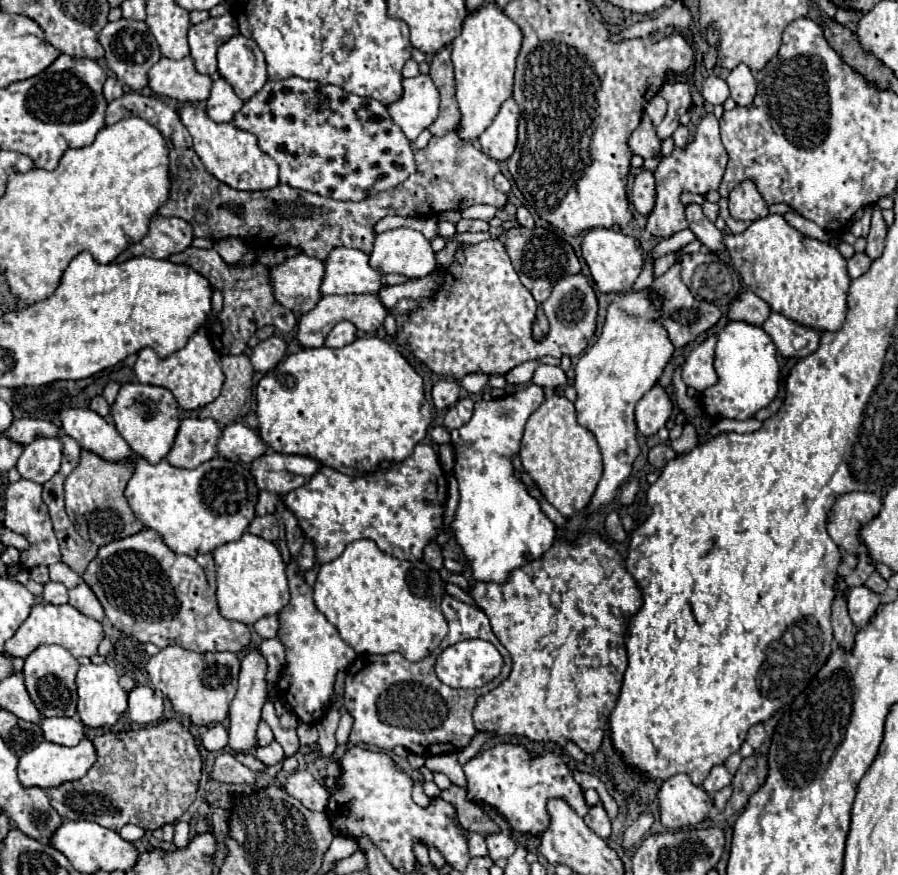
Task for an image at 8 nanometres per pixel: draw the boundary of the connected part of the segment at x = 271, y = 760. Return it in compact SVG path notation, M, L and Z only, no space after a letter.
M271 742L271 744L265 746L265 748L257 748L257 750L255 750L255 756L257 756L263 764L267 764L267 766L279 764L279 762L285 758L283 748L281 748L277 742Z

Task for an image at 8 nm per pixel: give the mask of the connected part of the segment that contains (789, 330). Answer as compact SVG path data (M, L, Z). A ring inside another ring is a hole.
M771 312L763 324L763 330L773 338L781 356L787 358L805 358L819 346L817 330L795 324L795 320L787 320L787 316L779 312Z

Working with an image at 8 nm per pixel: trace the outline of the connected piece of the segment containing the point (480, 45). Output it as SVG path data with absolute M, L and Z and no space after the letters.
M485 4L477 12L469 14L463 22L463 32L453 40L453 68L455 68L455 90L459 102L459 128L457 134L463 142L475 142L497 116L503 100L511 96L515 60L521 48L521 28L505 16L497 4Z

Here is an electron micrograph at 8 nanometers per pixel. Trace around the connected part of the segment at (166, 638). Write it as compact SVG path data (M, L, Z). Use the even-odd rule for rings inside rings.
M143 528L129 538L101 546L83 580L101 602L109 622L139 642L153 642L159 648L177 644L199 654L239 654L249 648L249 626L221 616L203 568L191 556L169 550L155 530Z

